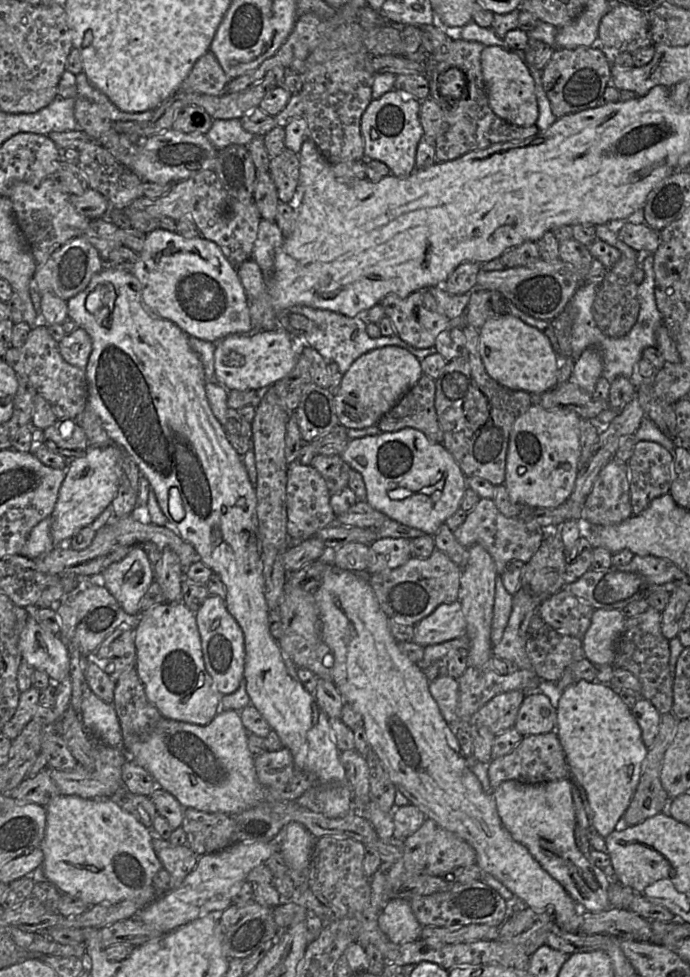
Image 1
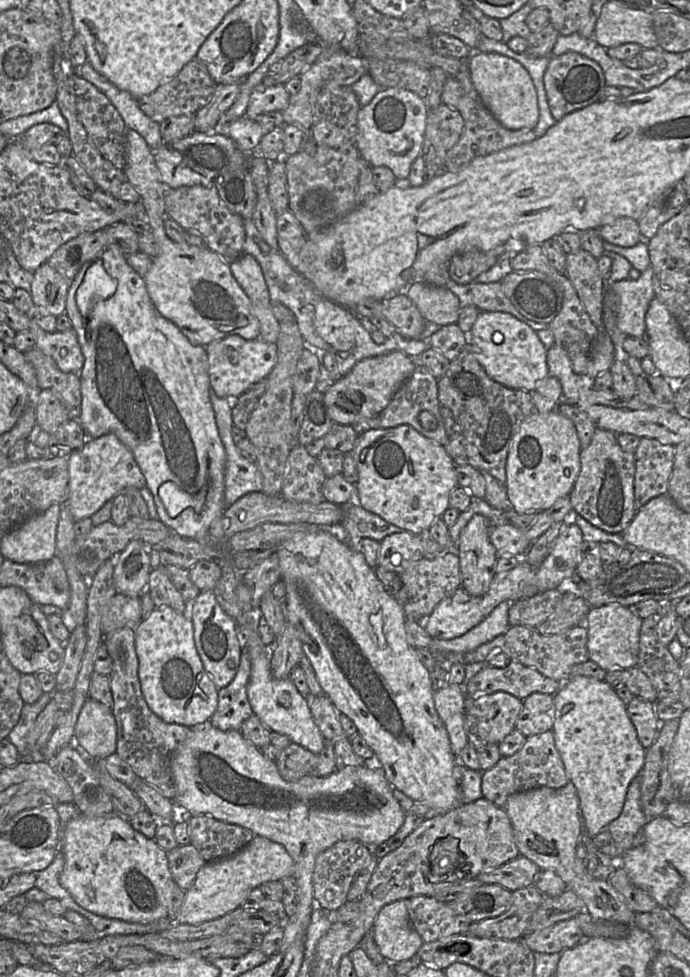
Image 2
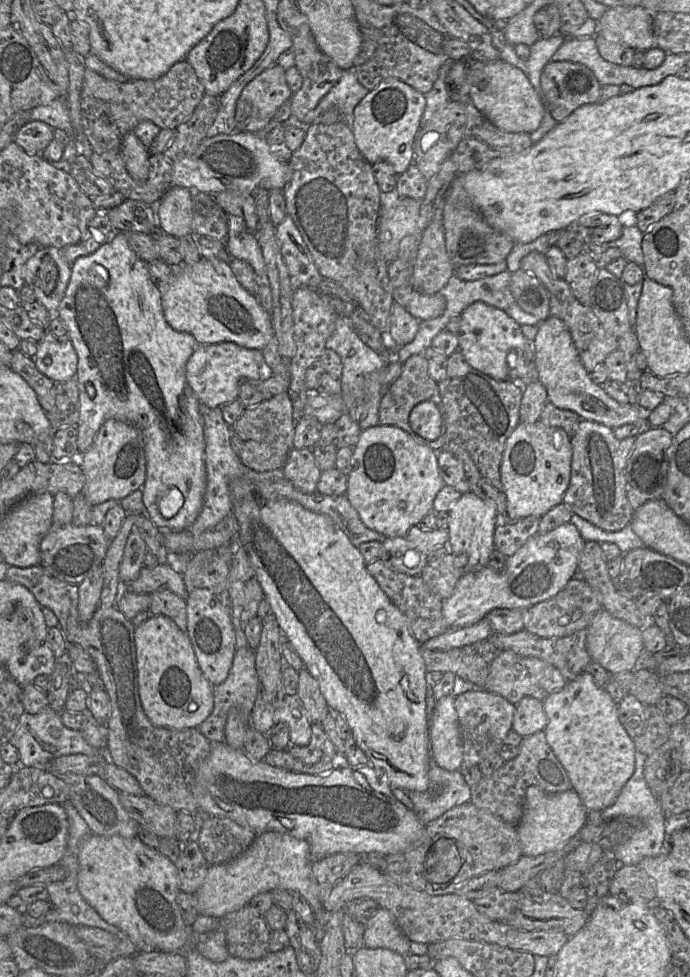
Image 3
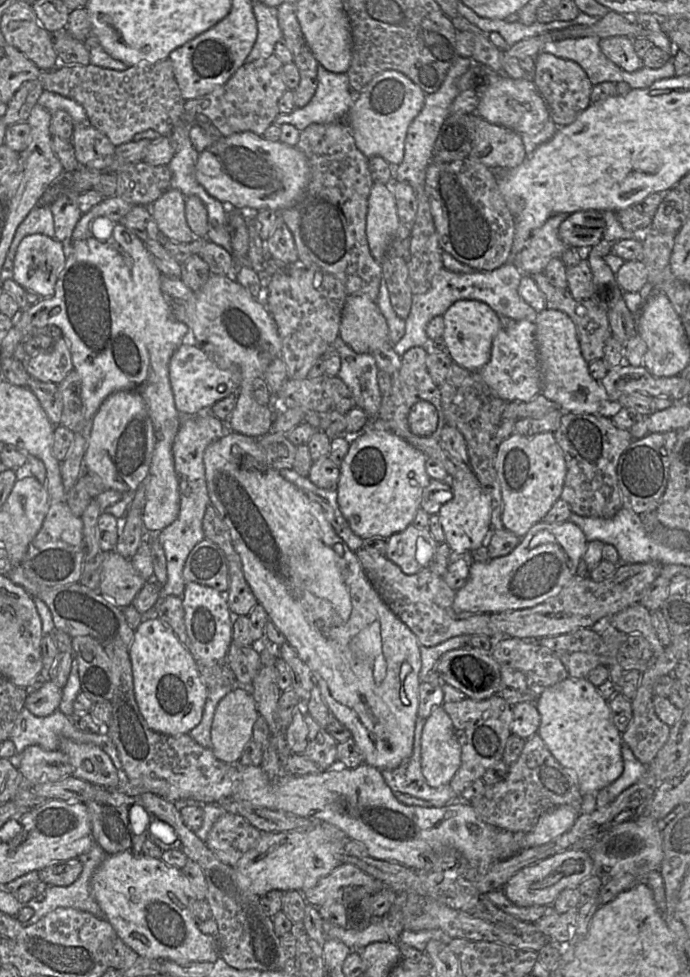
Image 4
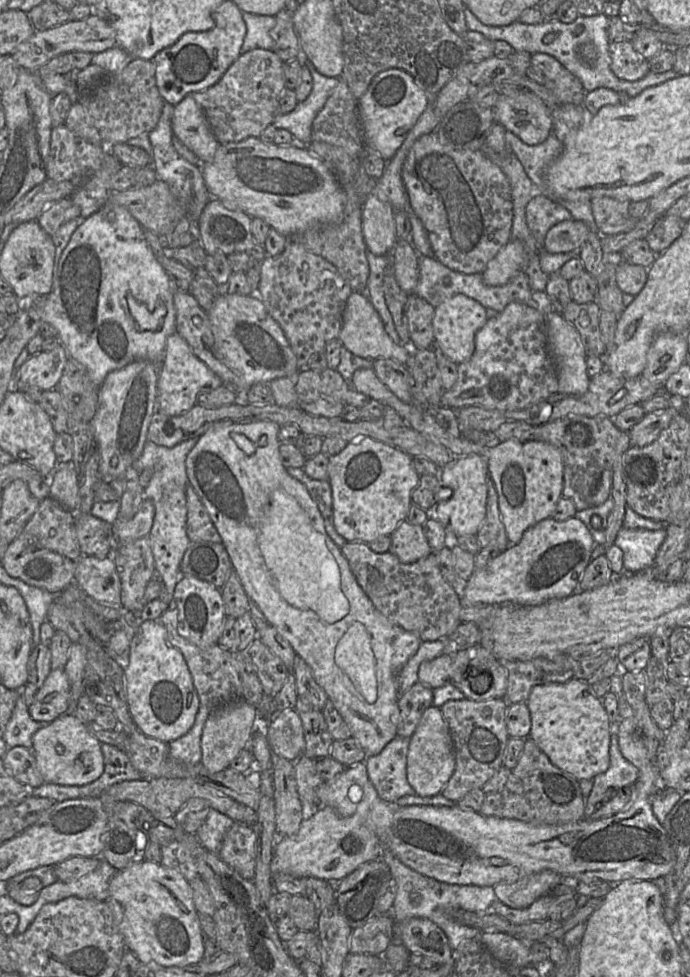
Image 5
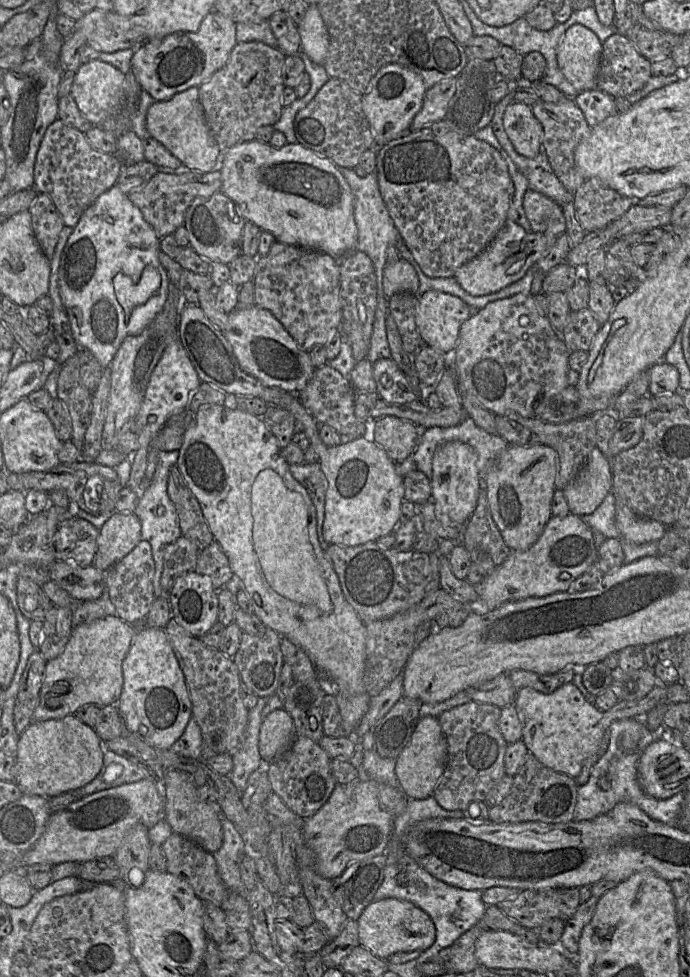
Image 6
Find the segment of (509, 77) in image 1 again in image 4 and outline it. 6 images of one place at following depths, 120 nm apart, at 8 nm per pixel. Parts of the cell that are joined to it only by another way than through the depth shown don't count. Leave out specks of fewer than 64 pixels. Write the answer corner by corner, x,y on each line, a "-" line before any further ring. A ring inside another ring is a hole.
500,77
496,82
490,83
479,98
477,114
491,124
527,135
539,133
550,120
547,104
530,77
521,79

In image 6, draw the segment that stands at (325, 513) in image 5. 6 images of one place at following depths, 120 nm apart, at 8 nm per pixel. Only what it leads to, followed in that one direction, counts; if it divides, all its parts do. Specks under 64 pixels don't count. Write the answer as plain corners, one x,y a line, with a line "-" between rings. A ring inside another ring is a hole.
320,463
289,464
292,476
305,487
316,510
317,535
322,549
330,546
324,540
322,526
325,518
325,494
327,490
327,480
323,474

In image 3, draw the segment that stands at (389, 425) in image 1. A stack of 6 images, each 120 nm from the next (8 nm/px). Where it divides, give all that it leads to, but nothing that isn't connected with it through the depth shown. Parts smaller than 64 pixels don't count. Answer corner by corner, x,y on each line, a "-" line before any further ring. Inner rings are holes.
421,354
412,355
402,364
400,376
384,392
379,406
379,424
396,426
407,432
418,443
426,445
435,451
443,449
447,431
447,416
440,398
438,383
429,375
427,360
-
423,401
433,402
442,418
440,435
433,441
426,440
416,434
409,424
409,415
412,409

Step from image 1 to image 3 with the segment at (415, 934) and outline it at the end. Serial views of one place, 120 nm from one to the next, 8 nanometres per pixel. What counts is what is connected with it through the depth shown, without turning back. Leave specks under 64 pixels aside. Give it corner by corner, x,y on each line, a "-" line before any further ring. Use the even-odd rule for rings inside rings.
379,907
364,926
364,946
386,948
403,957
411,953
411,941
401,932
391,912

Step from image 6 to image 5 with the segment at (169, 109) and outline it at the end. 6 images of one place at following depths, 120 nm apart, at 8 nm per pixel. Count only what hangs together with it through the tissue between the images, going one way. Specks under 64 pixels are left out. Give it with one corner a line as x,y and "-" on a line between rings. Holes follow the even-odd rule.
190,94
174,106
172,131
174,137
191,150
202,164
213,160
220,143
204,110

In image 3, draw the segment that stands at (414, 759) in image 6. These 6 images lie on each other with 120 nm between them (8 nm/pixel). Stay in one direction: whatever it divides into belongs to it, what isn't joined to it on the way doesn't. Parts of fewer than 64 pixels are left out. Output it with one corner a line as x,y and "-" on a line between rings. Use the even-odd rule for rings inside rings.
451,694
436,700
430,720
429,740
431,759
447,771
459,770
463,760
463,745

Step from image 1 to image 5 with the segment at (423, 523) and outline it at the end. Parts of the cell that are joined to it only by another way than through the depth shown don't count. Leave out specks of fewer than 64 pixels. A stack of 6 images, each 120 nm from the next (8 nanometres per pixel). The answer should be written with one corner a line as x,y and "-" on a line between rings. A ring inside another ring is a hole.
371,437
353,440
338,454
329,457
328,482
332,491
333,523
337,533
348,543
370,542
390,536
403,521
407,521
412,504
412,491
419,484
420,475
413,465
413,457
395,447

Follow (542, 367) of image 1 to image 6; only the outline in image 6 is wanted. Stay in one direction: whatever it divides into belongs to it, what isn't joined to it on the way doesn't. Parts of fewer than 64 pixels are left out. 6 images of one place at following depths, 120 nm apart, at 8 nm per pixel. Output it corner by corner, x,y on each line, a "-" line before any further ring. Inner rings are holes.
429,290
418,296
415,323
422,340
450,358
457,346
461,326
471,316
469,305
455,295

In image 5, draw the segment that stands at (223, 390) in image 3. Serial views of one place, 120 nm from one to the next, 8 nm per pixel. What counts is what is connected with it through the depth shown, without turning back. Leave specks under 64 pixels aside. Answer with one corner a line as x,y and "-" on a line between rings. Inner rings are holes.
177,331
168,336
157,378
157,412
169,416
181,415
197,404
197,396
200,393
222,385
222,380
192,352

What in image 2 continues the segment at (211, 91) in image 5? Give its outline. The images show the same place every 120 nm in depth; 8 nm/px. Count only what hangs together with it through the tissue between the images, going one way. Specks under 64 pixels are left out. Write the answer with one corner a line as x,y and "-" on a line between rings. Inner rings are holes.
258,84
250,94
244,117
254,120
258,115
273,111
284,111
289,103
290,94
284,84
265,86

